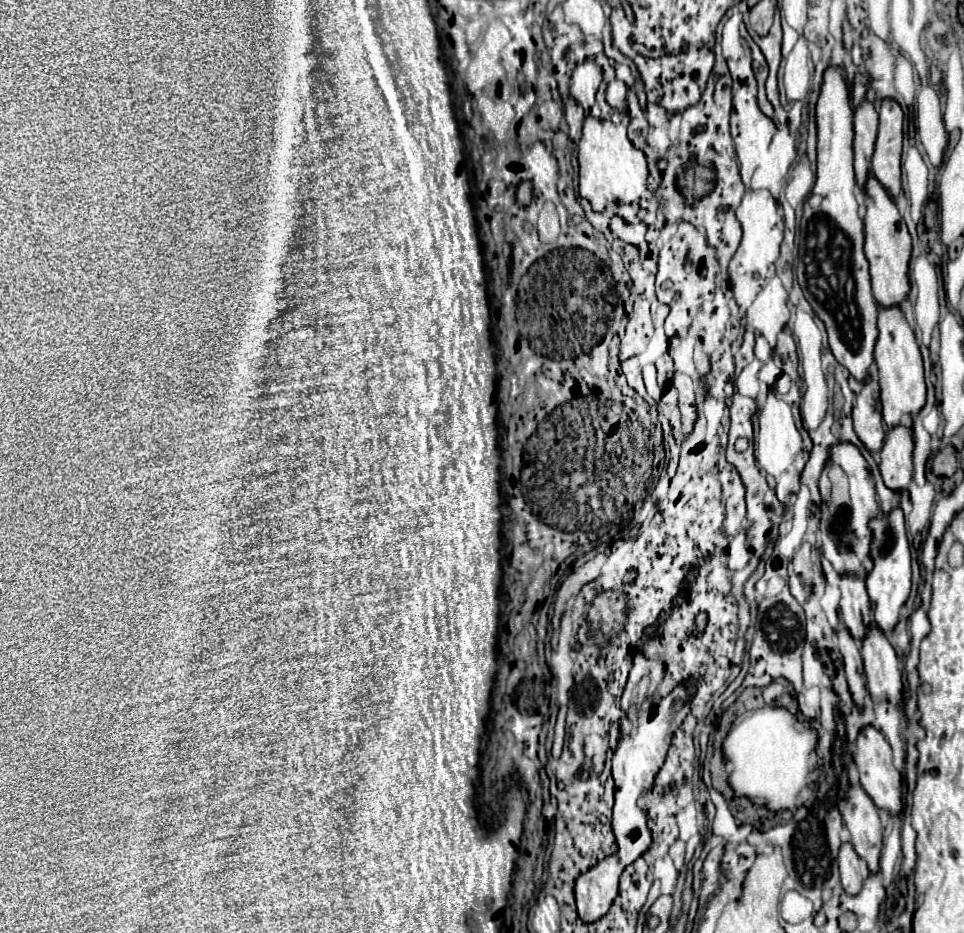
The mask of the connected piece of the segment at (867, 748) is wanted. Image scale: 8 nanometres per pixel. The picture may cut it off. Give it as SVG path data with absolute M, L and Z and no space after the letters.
M865 728L859 738L857 738L857 752L855 752L855 764L859 768L859 778L863 790L871 796L873 804L889 814L901 814L901 772L893 766L893 756L891 756L891 746L887 744L885 736L877 732L875 728Z

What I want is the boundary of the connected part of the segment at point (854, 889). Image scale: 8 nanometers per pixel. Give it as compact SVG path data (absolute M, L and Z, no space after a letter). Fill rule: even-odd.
M843 844L839 852L839 870L841 870L841 884L849 896L857 896L863 888L861 878L861 864L859 856L855 854L851 844Z

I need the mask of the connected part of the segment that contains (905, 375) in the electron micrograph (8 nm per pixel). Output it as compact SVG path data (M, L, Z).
M881 308L879 310L879 338L875 344L875 362L879 370L883 420L887 428L895 428L901 416L915 416L925 406L925 380L921 352L915 342L915 334L907 324L901 308Z

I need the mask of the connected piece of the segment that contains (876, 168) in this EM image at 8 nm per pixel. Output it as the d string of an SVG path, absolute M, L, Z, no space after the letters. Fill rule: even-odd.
M893 100L879 102L879 132L871 160L871 172L879 184L897 200L901 192L901 142L903 142L903 112Z

